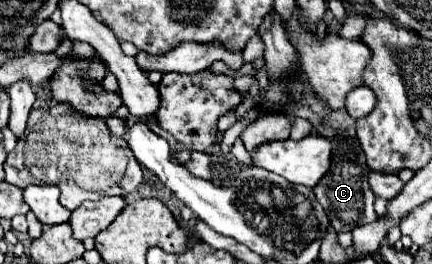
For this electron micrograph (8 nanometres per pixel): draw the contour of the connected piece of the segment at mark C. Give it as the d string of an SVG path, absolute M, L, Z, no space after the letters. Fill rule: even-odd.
M304 84L300 100L292 104L292 108L286 112L290 118L306 118L312 126L314 132L330 140L332 144L332 164L330 170L322 176L322 180L316 184L314 194L322 208L326 210L330 224L336 232L350 232L352 228L346 226L356 226L356 224L370 224L378 218L374 212L374 194L368 186L368 164L364 160L364 152L360 148L360 142L356 140L356 120L348 116L348 112L342 110L330 110L324 100L320 100L312 88Z

